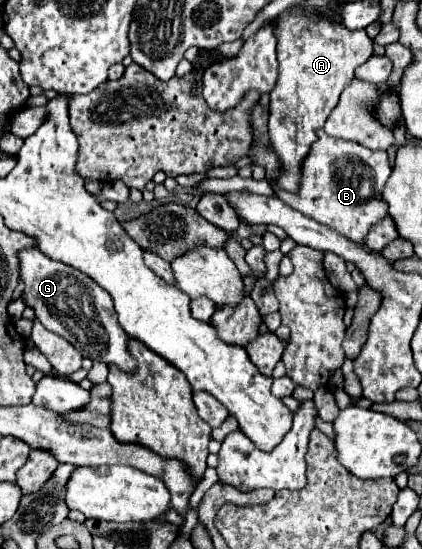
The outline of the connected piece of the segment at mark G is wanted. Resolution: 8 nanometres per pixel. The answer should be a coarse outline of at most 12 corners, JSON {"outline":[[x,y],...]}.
{"outline":[[38,248],[24,300],[84,358],[134,370],[110,294]]}

